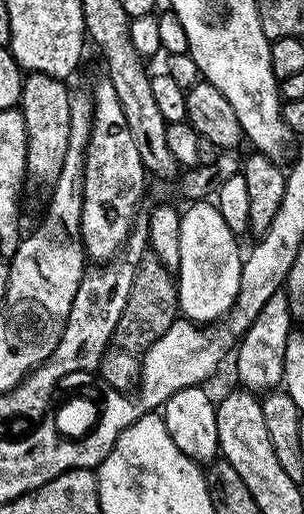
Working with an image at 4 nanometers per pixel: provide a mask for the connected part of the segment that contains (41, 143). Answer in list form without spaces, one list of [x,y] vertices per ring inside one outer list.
[[[38,72],[28,73],[21,86],[21,103],[19,109],[26,122],[26,168],[25,175],[28,183],[37,188],[52,189],[53,183],[59,178],[59,170],[63,170],[63,157],[67,154],[67,141],[71,128],[71,88],[66,81],[56,80],[47,74]]]

